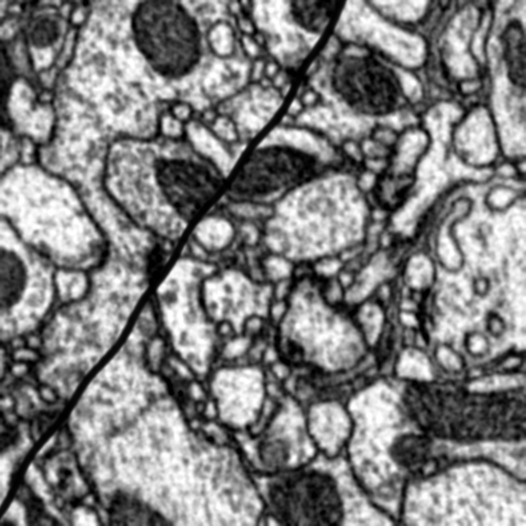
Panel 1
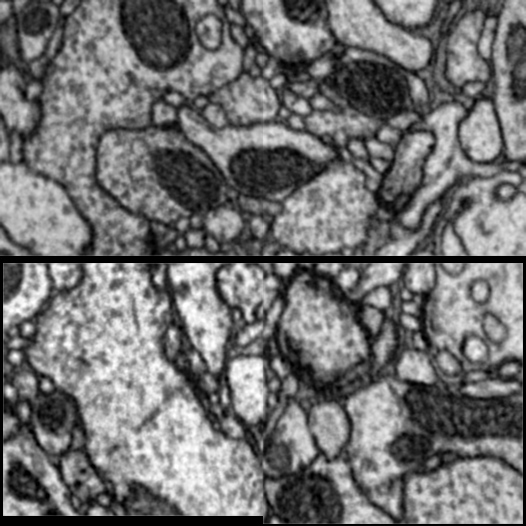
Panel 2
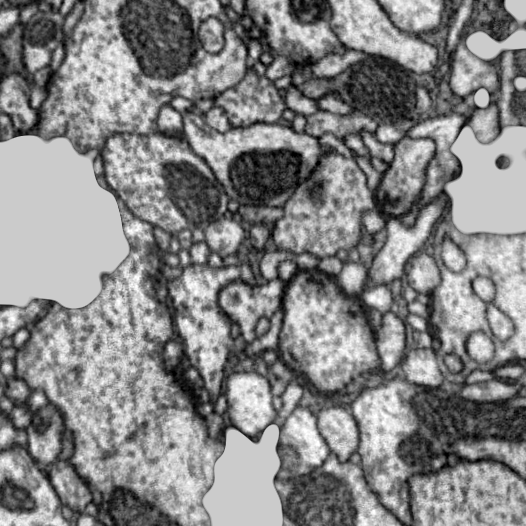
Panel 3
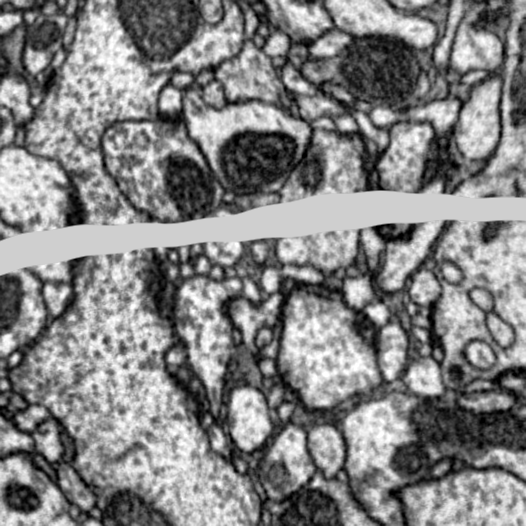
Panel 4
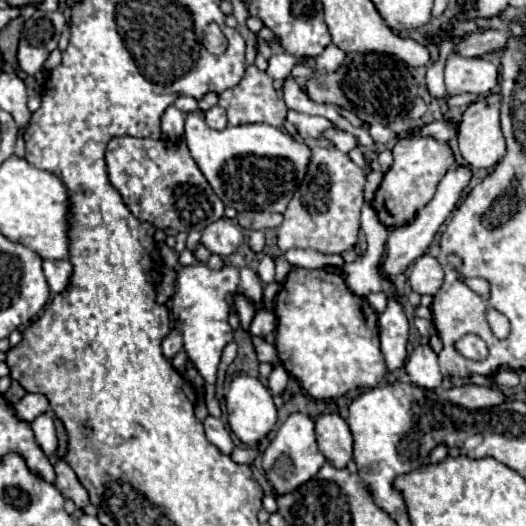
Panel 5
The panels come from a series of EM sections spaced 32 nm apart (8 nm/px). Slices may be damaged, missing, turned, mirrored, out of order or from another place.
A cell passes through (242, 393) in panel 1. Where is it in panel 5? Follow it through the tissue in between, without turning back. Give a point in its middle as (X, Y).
(252, 416)

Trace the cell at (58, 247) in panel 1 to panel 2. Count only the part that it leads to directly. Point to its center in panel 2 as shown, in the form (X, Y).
(35, 212)

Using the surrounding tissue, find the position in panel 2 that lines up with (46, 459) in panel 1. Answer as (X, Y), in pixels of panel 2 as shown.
(62, 459)

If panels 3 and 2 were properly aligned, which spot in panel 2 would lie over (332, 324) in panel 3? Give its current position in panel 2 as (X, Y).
(330, 320)

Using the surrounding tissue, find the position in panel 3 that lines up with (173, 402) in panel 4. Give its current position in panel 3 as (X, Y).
(170, 392)

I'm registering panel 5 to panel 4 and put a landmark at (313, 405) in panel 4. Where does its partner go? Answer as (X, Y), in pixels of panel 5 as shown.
(318, 392)

